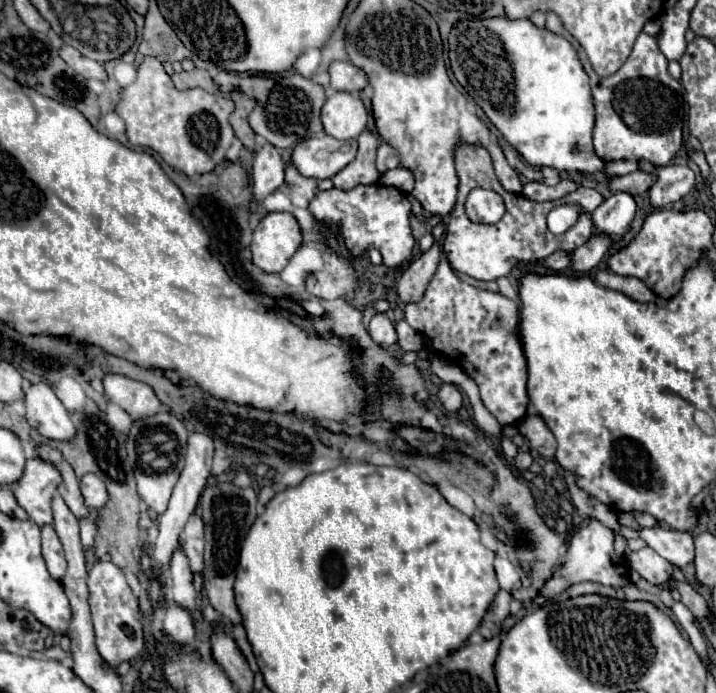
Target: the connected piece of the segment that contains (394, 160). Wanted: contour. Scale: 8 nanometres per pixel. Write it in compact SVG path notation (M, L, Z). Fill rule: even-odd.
M382 143L378 147L378 159L376 159L376 167L380 173L388 171L388 169L396 169L400 167L400 155L396 153L394 147L390 147L388 143Z

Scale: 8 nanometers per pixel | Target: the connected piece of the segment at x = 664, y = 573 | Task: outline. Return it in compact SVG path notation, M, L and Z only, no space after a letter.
M650 547L630 553L628 567L650 583L664 583L672 575L672 565Z

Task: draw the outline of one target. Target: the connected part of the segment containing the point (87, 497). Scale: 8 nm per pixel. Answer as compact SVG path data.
M88 473L80 479L80 491L84 497L84 505L88 505L88 509L102 509L102 505L108 499L104 481L100 481L94 473Z

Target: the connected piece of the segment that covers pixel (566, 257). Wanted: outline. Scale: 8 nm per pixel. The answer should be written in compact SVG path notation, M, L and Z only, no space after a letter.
M556 251L546 259L546 267L552 271L564 271L572 265L572 253L568 251Z

